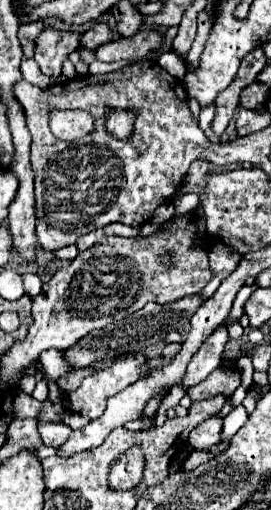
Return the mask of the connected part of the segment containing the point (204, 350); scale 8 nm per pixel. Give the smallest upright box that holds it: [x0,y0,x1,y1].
[181,327,229,391]

